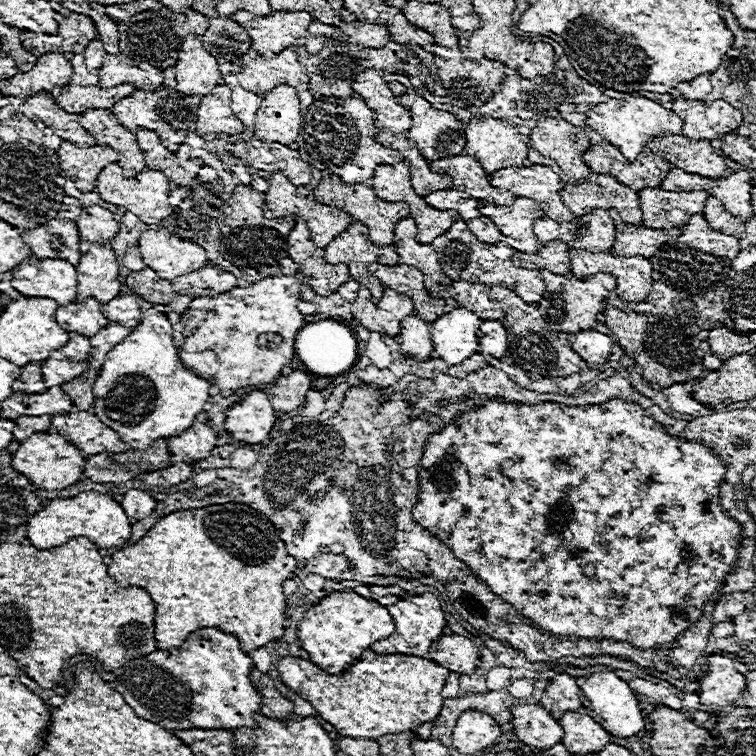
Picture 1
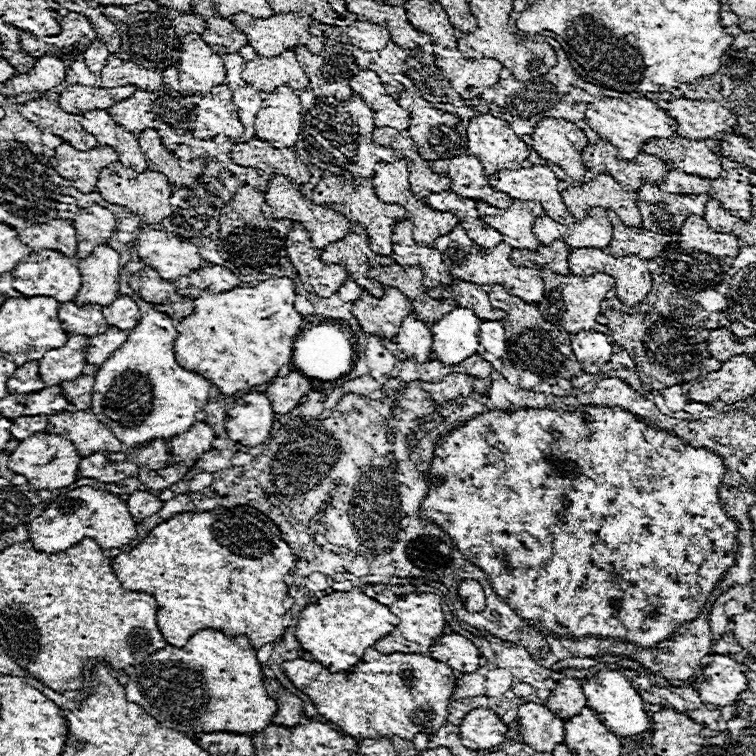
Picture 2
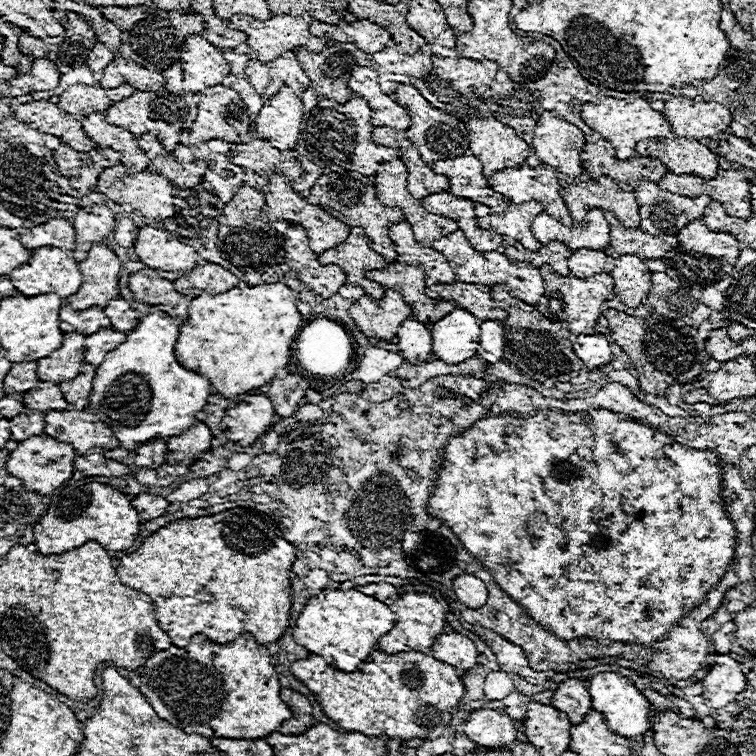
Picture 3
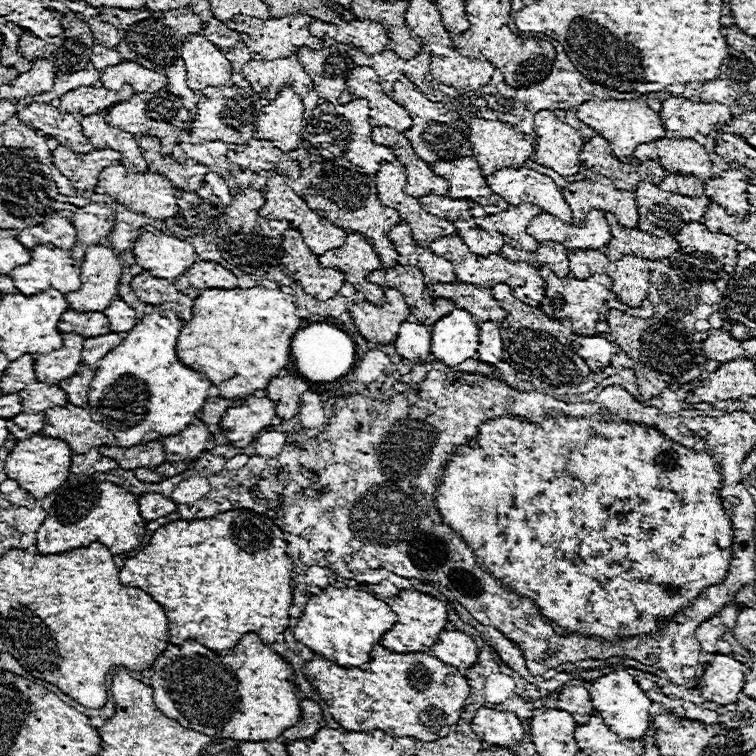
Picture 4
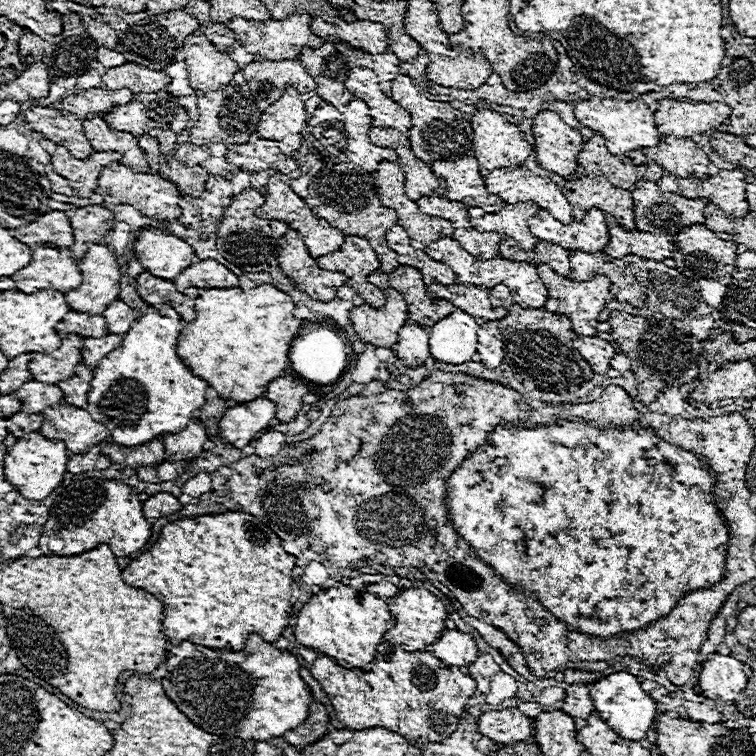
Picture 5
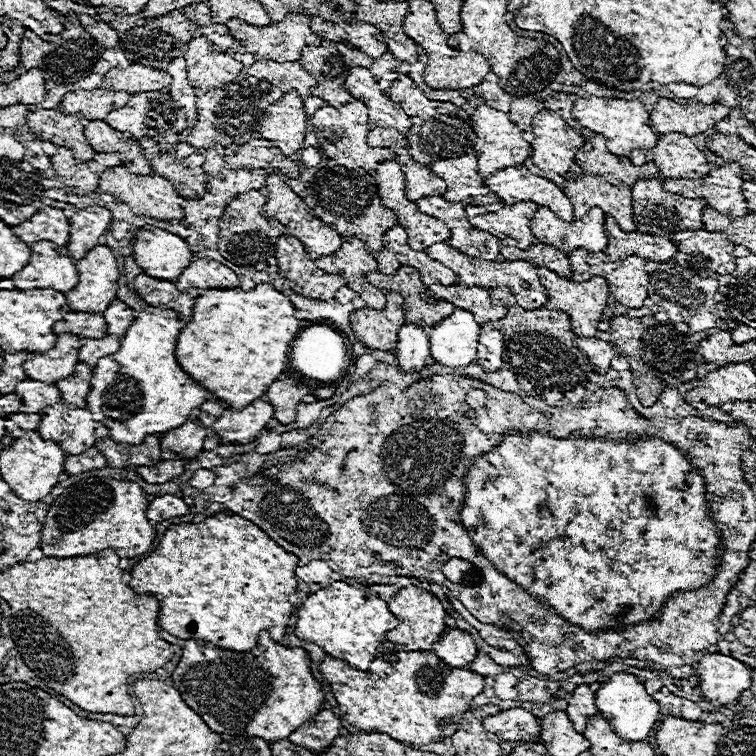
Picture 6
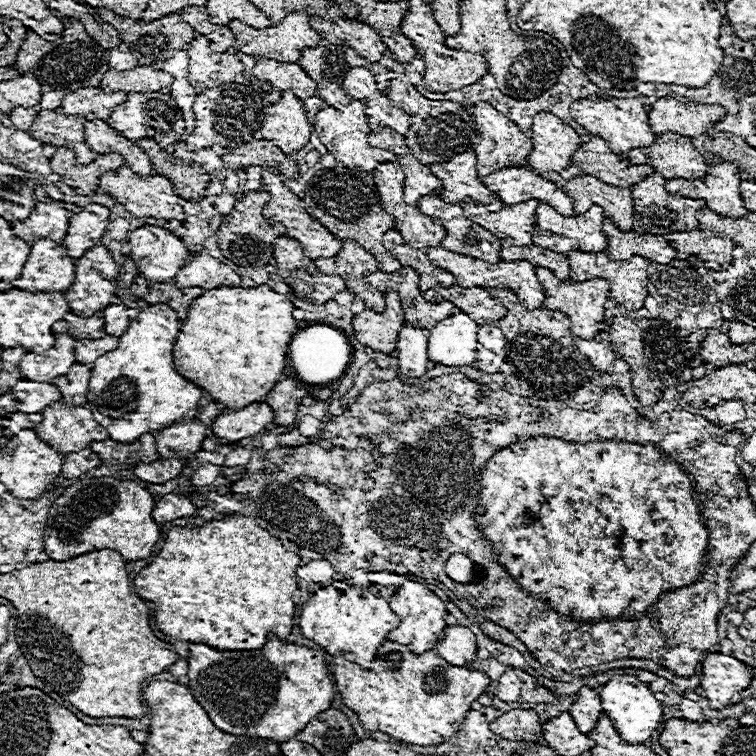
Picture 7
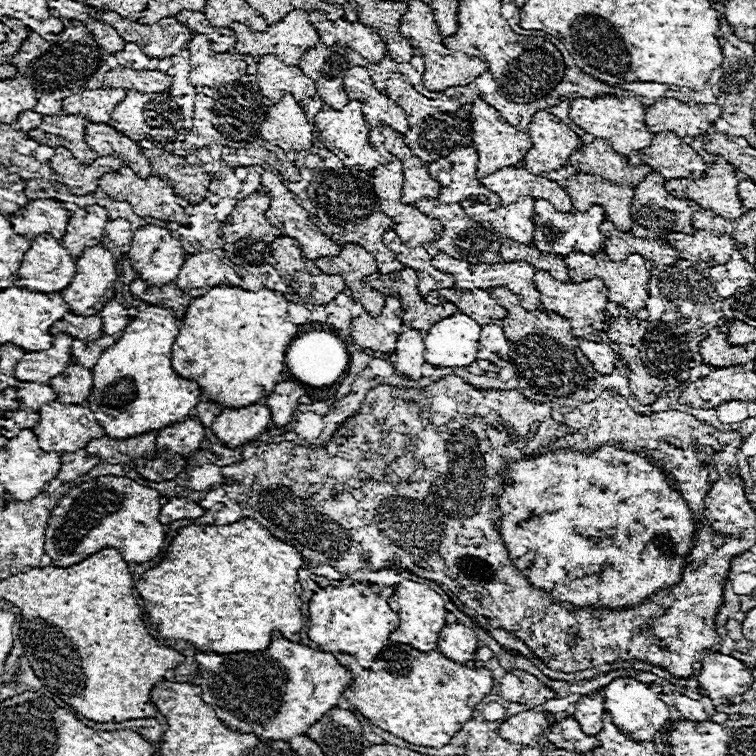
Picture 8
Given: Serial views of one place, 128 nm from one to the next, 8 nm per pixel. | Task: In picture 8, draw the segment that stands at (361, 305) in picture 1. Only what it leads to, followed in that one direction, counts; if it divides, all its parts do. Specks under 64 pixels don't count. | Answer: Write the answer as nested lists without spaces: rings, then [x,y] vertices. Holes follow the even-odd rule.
[[[388,296],[382,314],[370,316],[364,312],[362,316],[352,320],[350,336],[356,346],[370,348],[374,352],[394,354],[398,332],[402,332],[402,306],[396,298]]]

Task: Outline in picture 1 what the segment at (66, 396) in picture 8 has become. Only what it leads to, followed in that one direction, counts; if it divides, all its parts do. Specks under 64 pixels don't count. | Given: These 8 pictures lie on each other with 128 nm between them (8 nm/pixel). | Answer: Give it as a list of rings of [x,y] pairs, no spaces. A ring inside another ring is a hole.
[[[78,376],[78,380],[70,380],[62,384],[62,390],[72,398],[72,404],[78,410],[90,410],[94,404],[94,394],[92,394],[92,382],[86,376]]]

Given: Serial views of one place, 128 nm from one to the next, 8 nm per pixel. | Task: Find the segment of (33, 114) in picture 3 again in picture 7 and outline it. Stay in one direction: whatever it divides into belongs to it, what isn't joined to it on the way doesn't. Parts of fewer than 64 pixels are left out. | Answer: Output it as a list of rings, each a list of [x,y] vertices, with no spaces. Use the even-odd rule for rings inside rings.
[[[42,110],[38,112],[28,132],[44,144],[74,150],[80,164],[90,164],[96,158],[96,152],[92,152],[84,142],[84,120],[76,114],[58,114],[54,110]]]

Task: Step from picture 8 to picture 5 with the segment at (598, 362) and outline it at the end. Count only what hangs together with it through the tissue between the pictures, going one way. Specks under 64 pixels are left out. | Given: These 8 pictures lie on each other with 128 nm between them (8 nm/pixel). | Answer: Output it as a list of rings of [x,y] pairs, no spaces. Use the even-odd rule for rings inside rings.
[[[578,336],[574,340],[574,348],[584,356],[584,360],[588,360],[590,368],[596,374],[606,374],[606,370],[610,368],[610,360],[616,354],[614,346],[598,336]]]

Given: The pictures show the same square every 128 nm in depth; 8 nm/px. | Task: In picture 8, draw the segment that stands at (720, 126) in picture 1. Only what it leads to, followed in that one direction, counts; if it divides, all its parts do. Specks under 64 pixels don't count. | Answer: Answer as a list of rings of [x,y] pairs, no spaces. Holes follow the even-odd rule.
[[[662,98],[646,108],[646,126],[650,132],[674,132],[676,136],[700,136],[720,116],[716,104],[684,104],[674,98]]]

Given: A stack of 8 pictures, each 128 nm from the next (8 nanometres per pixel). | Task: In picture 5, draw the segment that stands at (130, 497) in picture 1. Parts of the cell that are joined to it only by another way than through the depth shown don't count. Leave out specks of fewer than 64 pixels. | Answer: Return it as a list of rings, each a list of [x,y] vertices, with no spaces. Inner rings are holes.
[[[166,492],[154,494],[144,502],[144,516],[154,518],[154,520],[176,514],[178,510],[182,510],[182,504],[178,502],[178,498],[174,498],[172,494],[166,494]]]

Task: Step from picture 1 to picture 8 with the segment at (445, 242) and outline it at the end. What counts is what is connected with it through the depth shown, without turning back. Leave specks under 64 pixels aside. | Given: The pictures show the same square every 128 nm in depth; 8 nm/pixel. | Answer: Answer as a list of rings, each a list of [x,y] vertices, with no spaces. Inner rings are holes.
[[[444,252],[436,254],[432,258],[432,264],[434,268],[438,268],[440,272],[444,274],[450,274],[454,278],[454,286],[456,288],[463,288],[466,290],[474,290],[474,288],[488,289],[494,288],[494,286],[506,286],[508,290],[512,290],[520,304],[528,310],[528,312],[534,312],[540,308],[540,292],[534,288],[534,282],[532,282],[532,276],[536,272],[534,266],[530,266],[528,262],[500,262],[500,264],[468,264],[468,262],[462,262],[462,260],[456,260]]]

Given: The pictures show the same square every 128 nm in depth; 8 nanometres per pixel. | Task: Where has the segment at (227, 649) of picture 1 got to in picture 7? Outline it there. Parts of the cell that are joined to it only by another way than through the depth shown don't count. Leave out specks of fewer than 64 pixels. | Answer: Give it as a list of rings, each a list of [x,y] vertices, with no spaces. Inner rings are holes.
[[[274,634],[268,636],[264,648],[260,650],[214,650],[206,644],[190,644],[190,656],[188,656],[188,682],[190,690],[194,690],[194,698],[202,708],[206,708],[210,720],[214,720],[216,728],[222,728],[222,732],[232,732],[234,736],[254,736],[254,738],[268,738],[274,742],[290,740],[298,732],[304,730],[304,726],[318,716],[320,712],[326,712],[332,706],[332,700],[336,696],[336,686],[330,674],[328,664],[322,658],[322,652],[312,650],[308,646],[298,644],[286,644]]]

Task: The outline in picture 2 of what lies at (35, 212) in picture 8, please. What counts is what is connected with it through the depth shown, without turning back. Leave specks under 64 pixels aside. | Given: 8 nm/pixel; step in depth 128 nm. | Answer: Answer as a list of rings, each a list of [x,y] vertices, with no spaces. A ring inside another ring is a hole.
[[[56,218],[46,224],[18,230],[18,236],[32,252],[42,248],[58,248],[58,252],[66,252],[66,256],[76,258],[76,230],[72,220]]]

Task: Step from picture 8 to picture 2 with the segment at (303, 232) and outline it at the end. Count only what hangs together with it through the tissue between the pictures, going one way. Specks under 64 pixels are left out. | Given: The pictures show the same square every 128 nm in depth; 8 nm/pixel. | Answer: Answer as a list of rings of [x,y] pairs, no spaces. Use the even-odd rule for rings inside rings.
[[[280,174],[272,176],[270,182],[268,182],[268,192],[264,194],[264,198],[266,198],[266,204],[262,208],[264,210],[264,216],[270,216],[272,220],[286,218],[286,220],[292,220],[292,222],[302,222],[306,226],[306,230],[310,232],[310,236],[312,236],[314,248],[318,248],[318,250],[322,250],[330,242],[342,240],[342,236],[346,236],[346,232],[350,232],[350,226],[352,224],[342,214],[338,214],[338,212],[334,212],[330,208],[324,208],[320,204],[314,204],[310,200],[306,200],[300,194],[300,190],[296,190],[290,184],[290,180],[286,176],[280,176]]]

